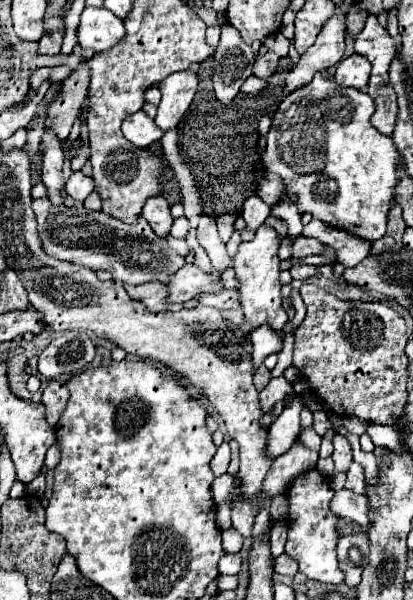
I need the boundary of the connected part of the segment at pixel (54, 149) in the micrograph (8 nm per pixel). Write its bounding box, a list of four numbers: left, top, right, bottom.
[42,129,64,205]

